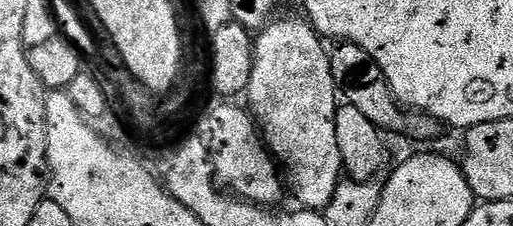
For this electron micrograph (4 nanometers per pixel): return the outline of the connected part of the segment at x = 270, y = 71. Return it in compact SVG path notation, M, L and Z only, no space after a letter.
M275 19L257 33L254 42L254 65L248 89L249 111L260 125L266 147L284 173L284 184L306 210L324 210L332 202L344 176L340 146L336 142L334 115L340 107L340 96L334 87L330 69L330 52L313 24L302 20Z

